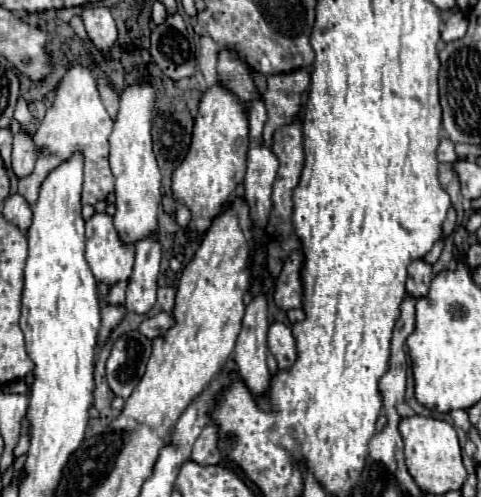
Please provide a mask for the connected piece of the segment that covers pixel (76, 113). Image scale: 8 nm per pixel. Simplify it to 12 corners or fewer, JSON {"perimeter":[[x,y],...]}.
{"perimeter":[[72,65],[34,143],[18,193],[34,205],[44,177],[84,153],[82,203],[114,191],[112,117],[88,67]]}

